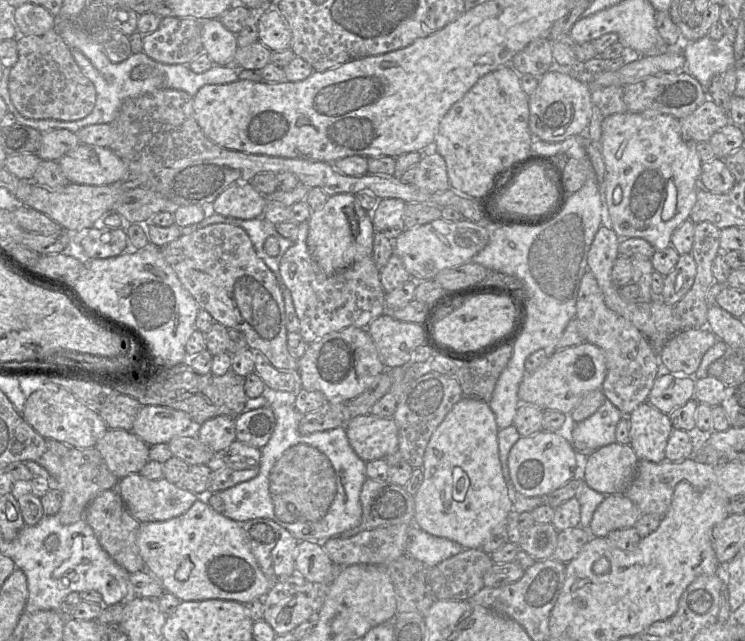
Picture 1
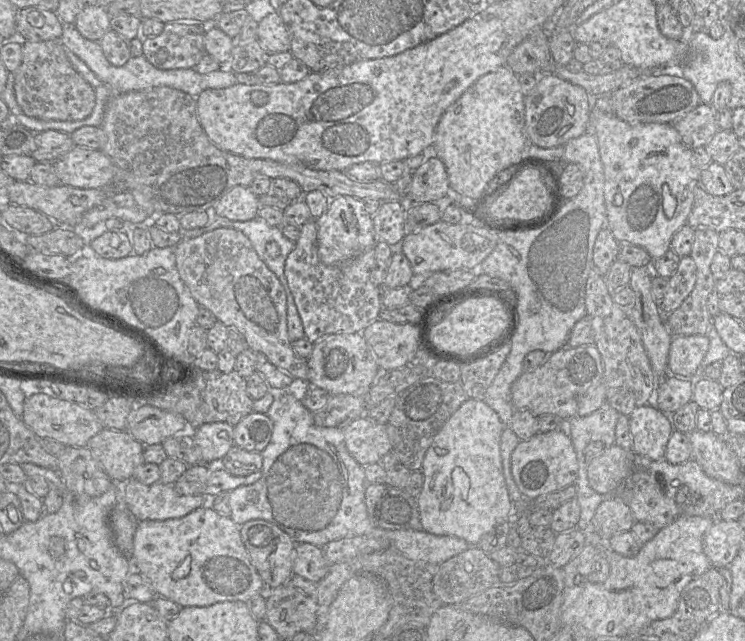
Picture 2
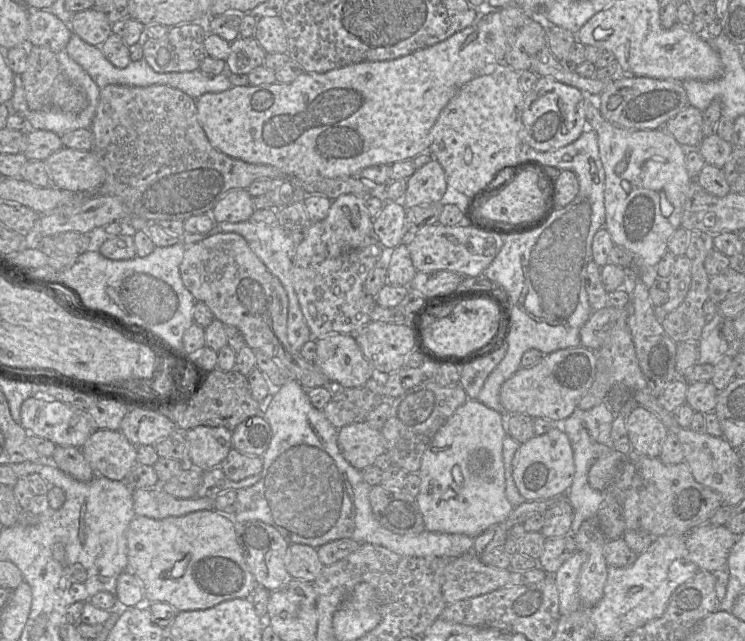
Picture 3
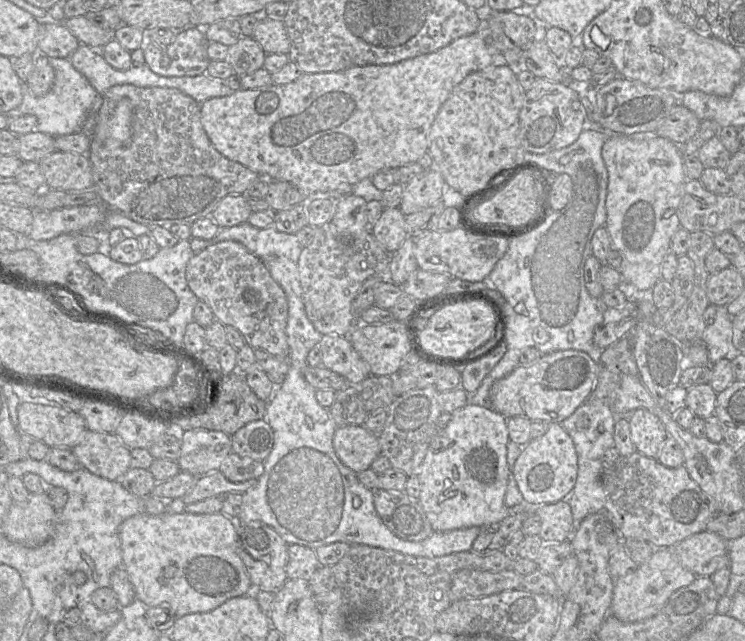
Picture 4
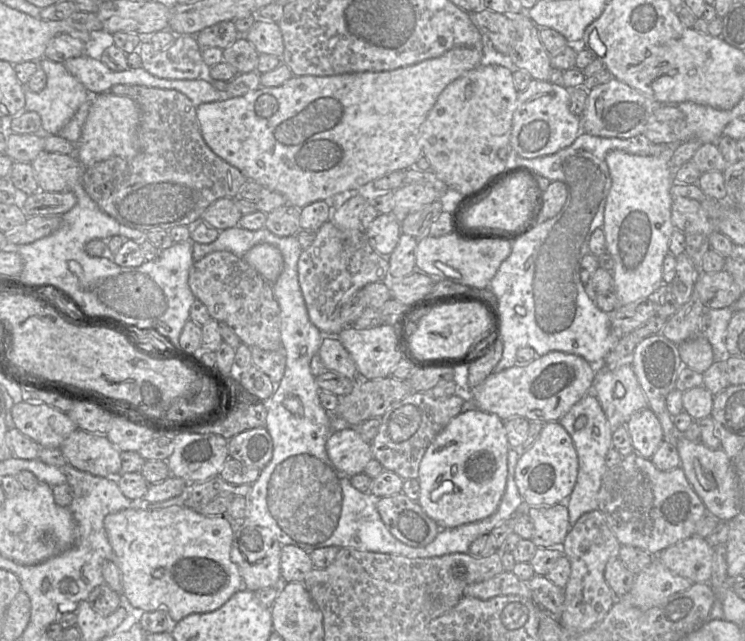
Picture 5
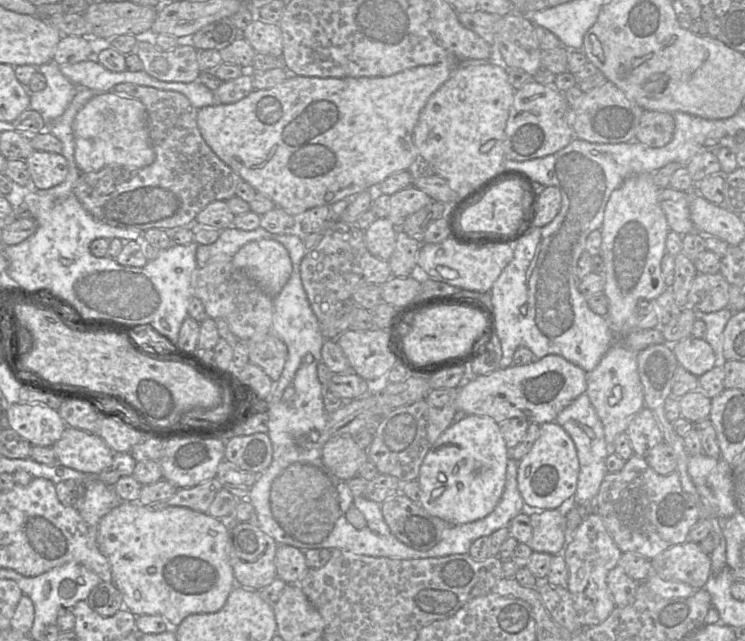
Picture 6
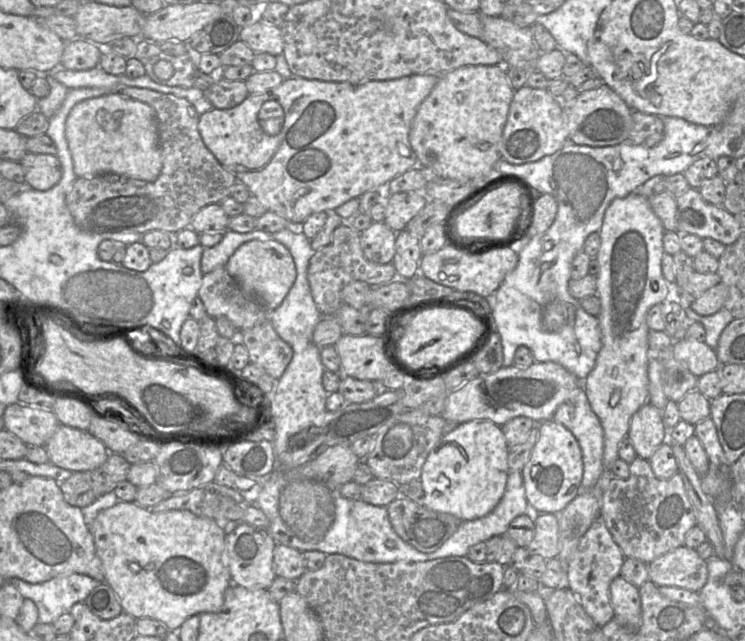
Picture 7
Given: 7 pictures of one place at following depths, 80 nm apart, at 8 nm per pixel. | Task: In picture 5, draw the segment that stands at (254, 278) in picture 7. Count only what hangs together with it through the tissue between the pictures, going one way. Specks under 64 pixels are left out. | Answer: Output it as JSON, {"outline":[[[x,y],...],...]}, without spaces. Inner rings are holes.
{"outline":[[[266,243],[252,247],[244,254],[243,259],[270,284],[277,280],[284,268],[281,251]]]}

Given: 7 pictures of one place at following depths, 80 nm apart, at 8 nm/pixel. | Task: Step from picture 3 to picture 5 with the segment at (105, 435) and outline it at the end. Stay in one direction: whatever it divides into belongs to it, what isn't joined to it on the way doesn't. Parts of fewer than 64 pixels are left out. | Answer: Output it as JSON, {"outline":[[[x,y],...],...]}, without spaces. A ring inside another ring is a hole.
{"outline":[[[76,429],[59,447],[67,464],[94,476],[114,477],[121,469],[121,451],[103,434]]]}

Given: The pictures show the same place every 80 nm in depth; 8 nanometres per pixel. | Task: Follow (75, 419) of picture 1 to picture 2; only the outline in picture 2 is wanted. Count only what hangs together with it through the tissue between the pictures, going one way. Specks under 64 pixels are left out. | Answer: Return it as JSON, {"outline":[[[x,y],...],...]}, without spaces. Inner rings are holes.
{"outline":[[[42,393],[26,397],[21,419],[38,438],[50,438],[71,447],[85,447],[103,429],[92,410]]]}

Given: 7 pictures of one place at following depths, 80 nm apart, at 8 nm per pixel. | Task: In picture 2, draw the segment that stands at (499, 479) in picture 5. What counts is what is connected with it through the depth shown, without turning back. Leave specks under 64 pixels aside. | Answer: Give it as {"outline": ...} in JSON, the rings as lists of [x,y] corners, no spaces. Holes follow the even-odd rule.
{"outline":[[[468,398],[446,421],[427,449],[421,472],[424,483],[416,498],[422,529],[434,535],[456,536],[476,546],[483,535],[507,520],[512,501],[509,497],[500,452],[505,426],[498,414],[484,401]]]}

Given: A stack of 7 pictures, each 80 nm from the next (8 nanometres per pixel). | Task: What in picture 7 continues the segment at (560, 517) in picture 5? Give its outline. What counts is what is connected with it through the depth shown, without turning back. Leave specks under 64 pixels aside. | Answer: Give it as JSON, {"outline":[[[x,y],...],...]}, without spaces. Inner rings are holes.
{"outline":[[[539,513],[534,521],[534,536],[526,547],[530,556],[539,555],[548,560],[559,554],[558,517],[554,513]]]}

